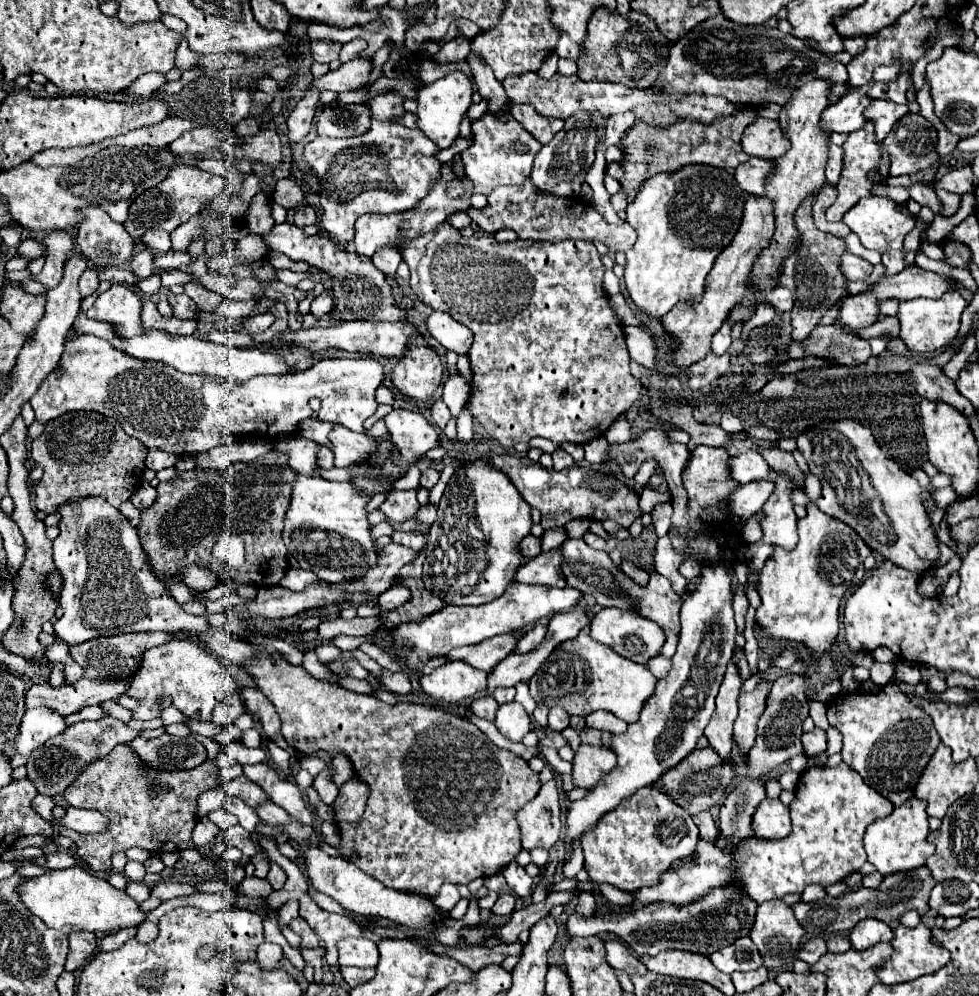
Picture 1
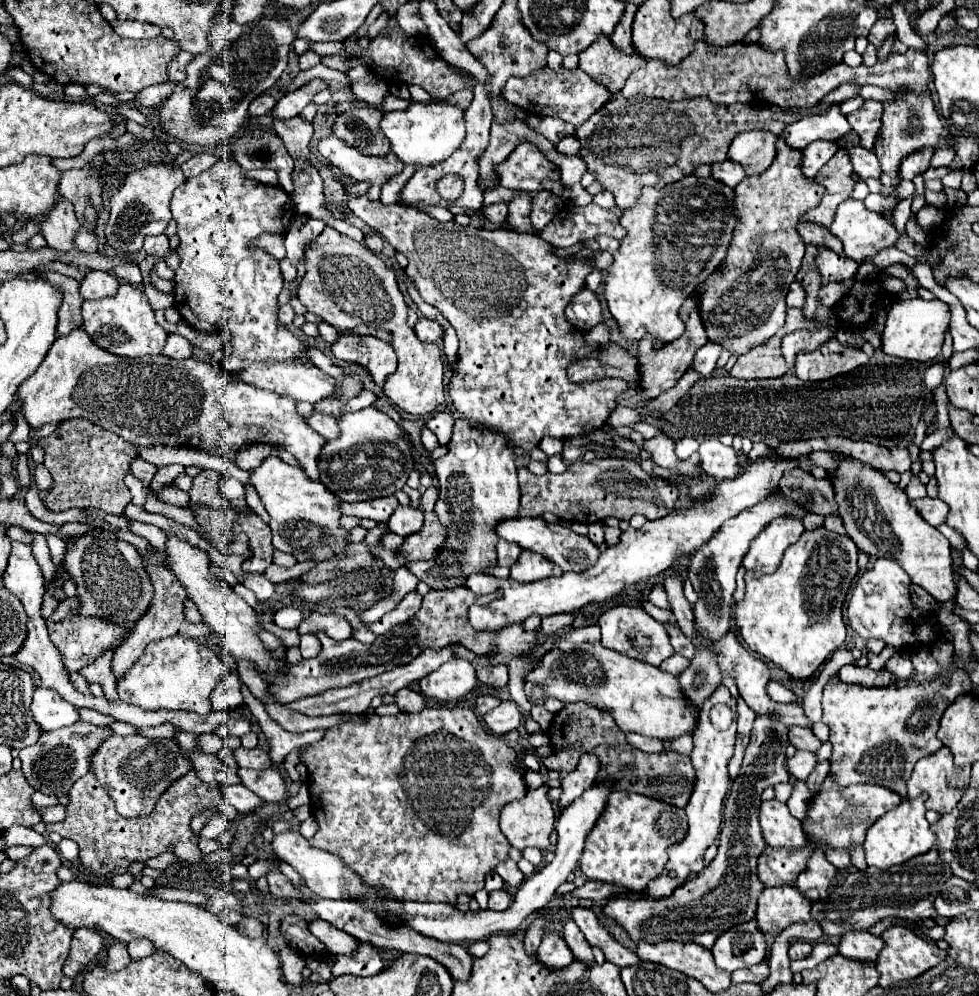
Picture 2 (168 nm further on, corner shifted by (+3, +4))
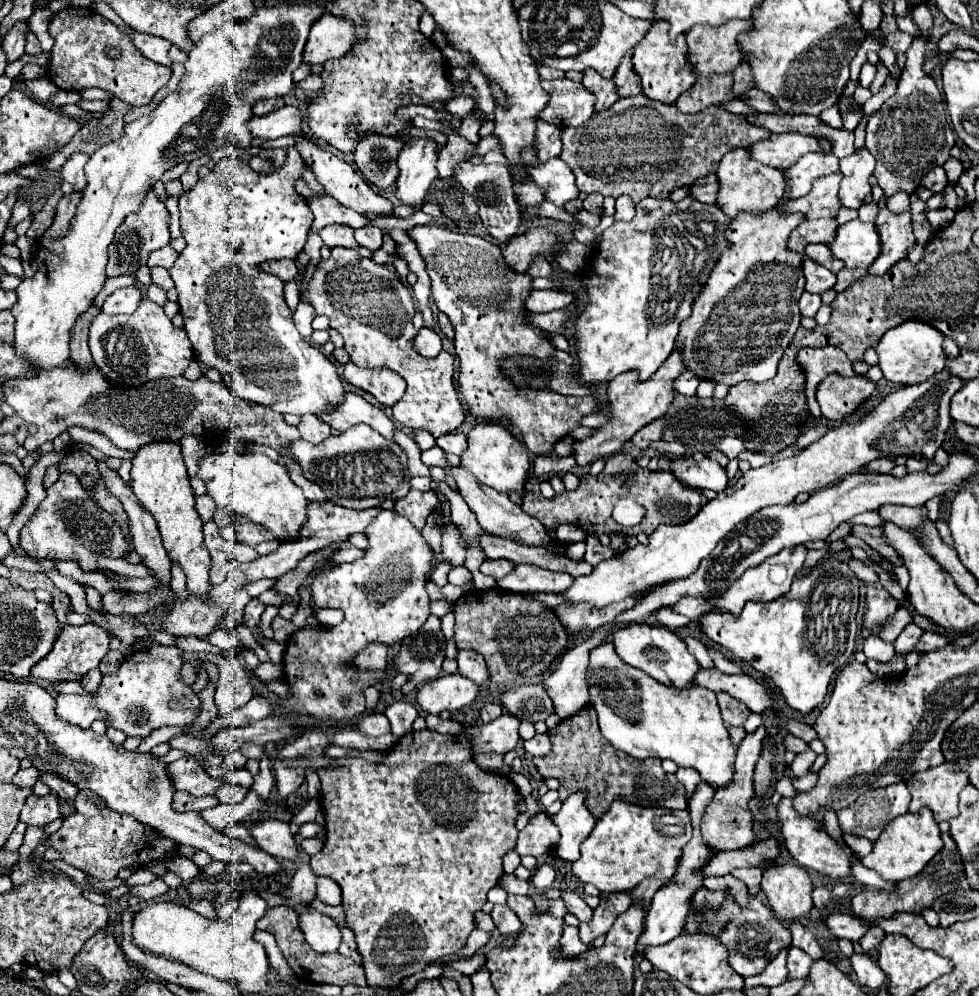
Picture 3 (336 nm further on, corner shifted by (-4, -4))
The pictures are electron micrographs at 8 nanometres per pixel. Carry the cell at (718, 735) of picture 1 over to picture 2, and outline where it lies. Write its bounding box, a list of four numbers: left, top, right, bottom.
[646,685,736,899]

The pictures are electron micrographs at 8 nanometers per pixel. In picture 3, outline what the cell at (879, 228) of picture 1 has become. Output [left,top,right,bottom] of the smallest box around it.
[829,219,881,269]

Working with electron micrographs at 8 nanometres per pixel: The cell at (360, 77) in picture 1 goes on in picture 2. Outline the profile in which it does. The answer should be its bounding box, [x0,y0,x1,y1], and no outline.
[272,79,330,119]

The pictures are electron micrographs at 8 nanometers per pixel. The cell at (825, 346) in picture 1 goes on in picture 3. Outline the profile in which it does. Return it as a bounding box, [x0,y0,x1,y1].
[817,375,875,421]

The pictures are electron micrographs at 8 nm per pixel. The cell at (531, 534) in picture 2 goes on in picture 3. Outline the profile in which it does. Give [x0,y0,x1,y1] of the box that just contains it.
[421,445,551,545]

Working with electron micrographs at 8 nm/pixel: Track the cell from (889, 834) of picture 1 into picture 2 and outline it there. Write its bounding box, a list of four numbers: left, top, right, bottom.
[864,797,936,869]

